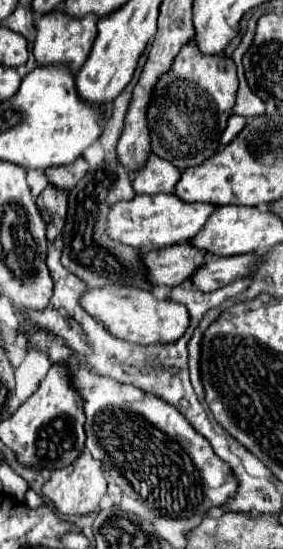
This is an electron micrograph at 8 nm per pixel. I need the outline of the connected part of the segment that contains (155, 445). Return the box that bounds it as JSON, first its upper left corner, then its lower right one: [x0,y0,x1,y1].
[29,332,237,520]

